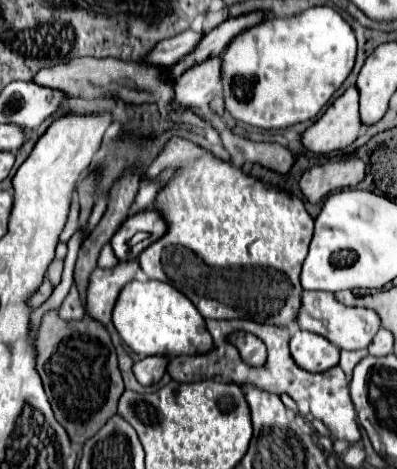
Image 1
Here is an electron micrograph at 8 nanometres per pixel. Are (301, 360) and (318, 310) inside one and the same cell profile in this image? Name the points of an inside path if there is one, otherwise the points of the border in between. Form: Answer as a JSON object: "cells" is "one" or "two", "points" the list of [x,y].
{"cells":"two","points":[[296,329],[317,333],[341,350]]}

